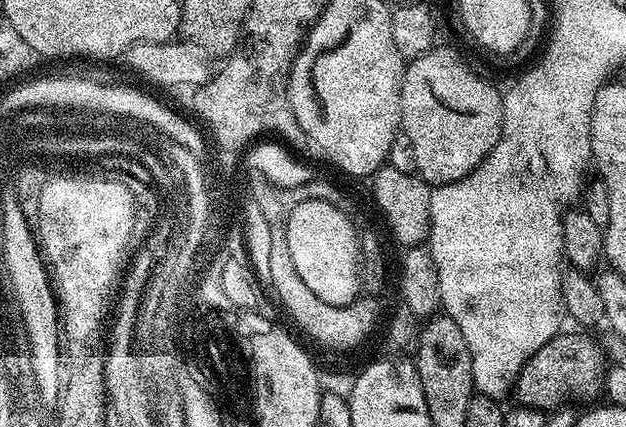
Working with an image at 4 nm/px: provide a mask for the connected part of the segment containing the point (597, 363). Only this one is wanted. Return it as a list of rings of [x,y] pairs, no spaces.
[[[580,335],[584,336],[556,336],[524,363],[510,391],[512,396],[516,395],[515,403],[519,407],[552,410],[567,401],[564,399],[568,392],[580,392],[583,388],[592,388],[595,384],[597,387],[601,383],[606,371],[601,349],[595,339],[588,337],[591,335]]]

